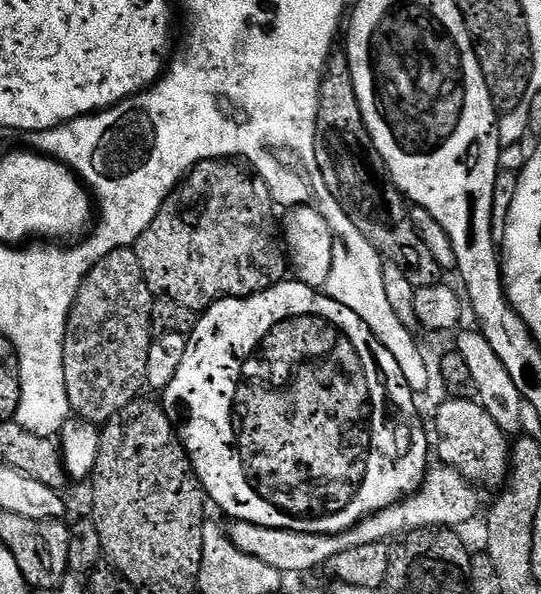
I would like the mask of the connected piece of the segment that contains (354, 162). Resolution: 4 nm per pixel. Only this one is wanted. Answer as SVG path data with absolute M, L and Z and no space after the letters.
M334 52L325 67L315 124L315 159L323 175L323 183L332 189L343 211L349 213L351 223L363 231L363 239L374 245L385 261L400 267L413 285L438 284L443 270L439 263L435 263L431 251L427 251L423 239L419 239L419 231L415 231L409 218L410 206L397 190L397 184L391 179L379 151L375 151L375 143L367 131L363 111L355 95L349 59L344 52Z

